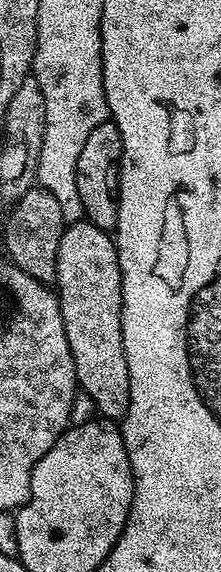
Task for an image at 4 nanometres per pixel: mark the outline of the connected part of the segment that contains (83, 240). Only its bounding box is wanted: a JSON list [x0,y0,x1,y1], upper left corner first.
[54,221,131,420]

